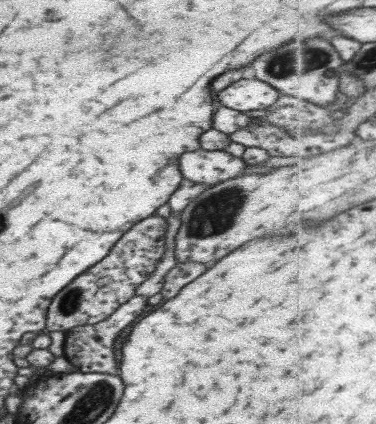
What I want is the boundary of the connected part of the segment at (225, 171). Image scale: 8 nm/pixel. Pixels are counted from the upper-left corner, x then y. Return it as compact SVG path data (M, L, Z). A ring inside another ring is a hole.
M202 148L180 155L178 169L181 177L194 183L217 184L236 177L247 167L230 150L206 151Z

